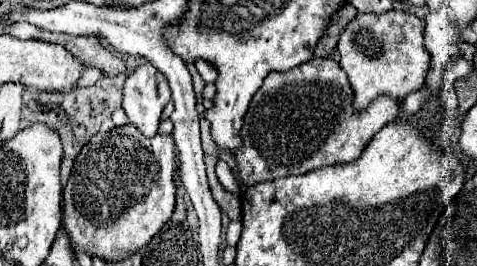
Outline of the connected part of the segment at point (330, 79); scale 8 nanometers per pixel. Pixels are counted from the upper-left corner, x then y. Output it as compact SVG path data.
M314 57L290 71L272 71L262 87L254 93L250 107L244 115L242 125L242 145L232 153L238 169L238 177L246 187L252 187L262 181L272 181L288 175L304 175L308 171L328 167L328 165L344 165L354 163L368 141L380 131L386 123L390 123L398 115L396 99L380 97L374 99L366 111L356 113L352 109L352 89L344 75L344 69L332 57Z

